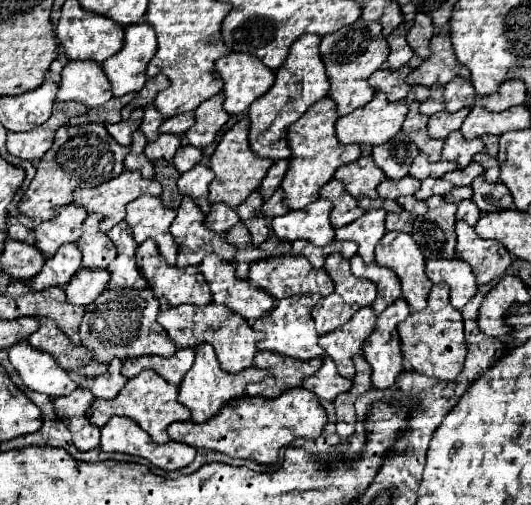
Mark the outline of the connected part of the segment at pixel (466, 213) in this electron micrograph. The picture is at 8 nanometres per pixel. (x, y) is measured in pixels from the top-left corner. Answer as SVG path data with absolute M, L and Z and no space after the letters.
M466 199L466 201L462 201L460 205L458 205L458 211L456 211L456 219L462 219L462 221L466 221L468 225L476 225L476 221L478 221L478 217L480 217L480 209L470 201L470 199Z

